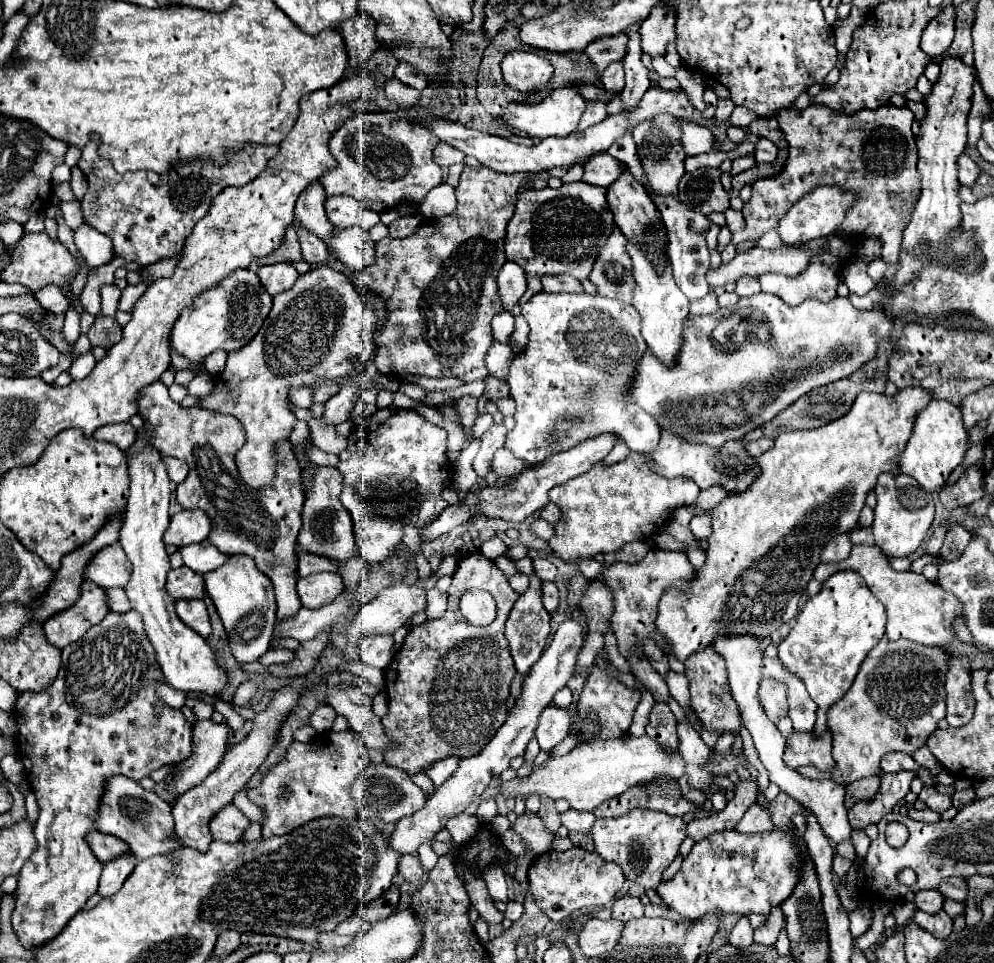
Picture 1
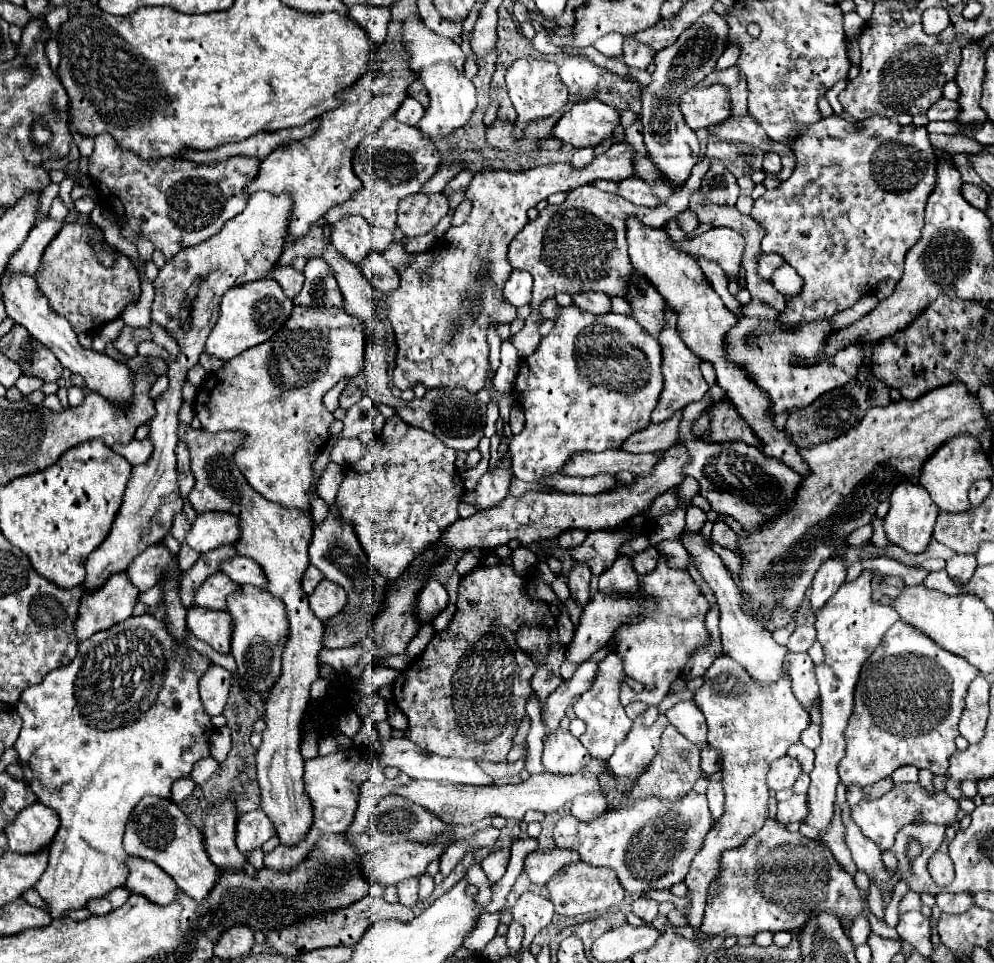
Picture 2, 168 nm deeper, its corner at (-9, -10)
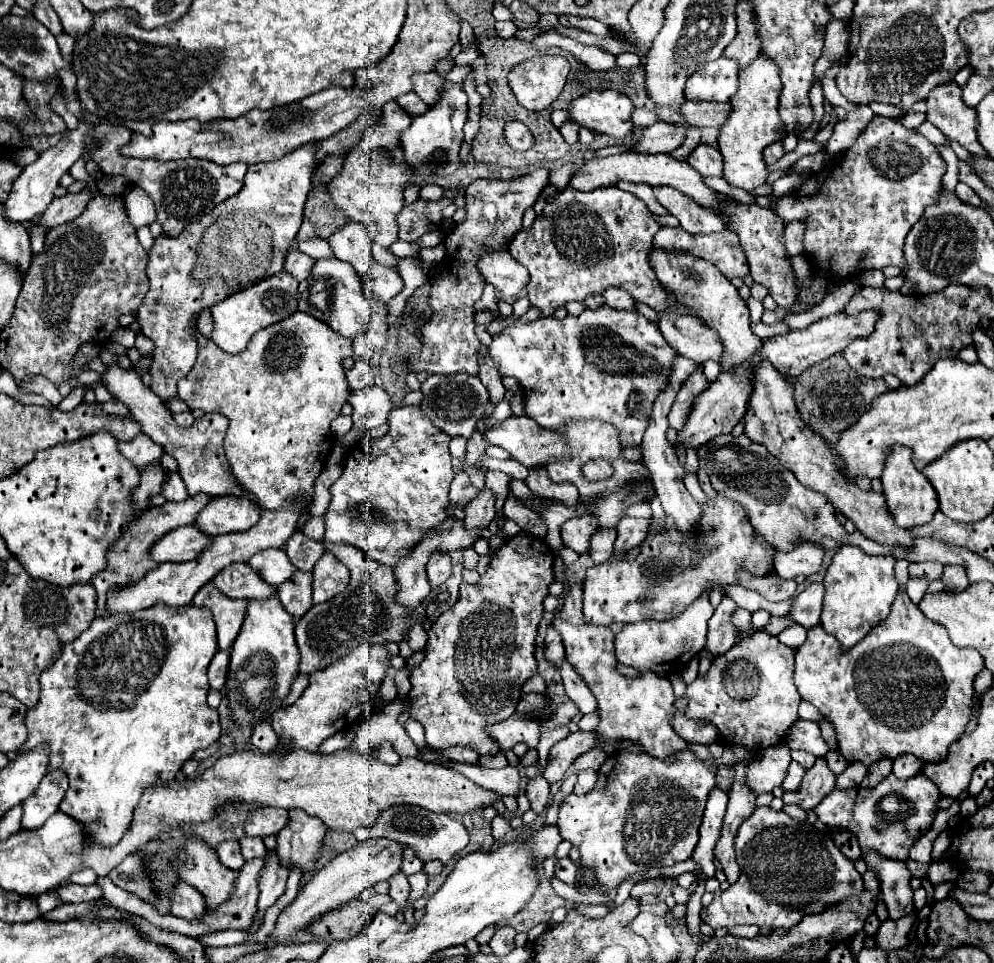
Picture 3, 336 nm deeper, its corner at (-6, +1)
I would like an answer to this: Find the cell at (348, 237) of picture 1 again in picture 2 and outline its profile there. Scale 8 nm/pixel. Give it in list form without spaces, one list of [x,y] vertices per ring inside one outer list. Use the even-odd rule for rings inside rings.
[[[372,252],[368,254],[368,258],[364,260],[362,272],[366,276],[366,280],[372,284],[372,288],[376,288],[378,292],[390,292],[398,288],[398,272],[396,268],[392,268],[384,256],[380,252]]]

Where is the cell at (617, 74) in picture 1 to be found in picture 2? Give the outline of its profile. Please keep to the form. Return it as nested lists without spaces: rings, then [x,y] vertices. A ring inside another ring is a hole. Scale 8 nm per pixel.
[[[634,34],[630,38],[624,38],[624,46],[622,46],[622,60],[628,66],[636,66],[646,70],[648,64],[652,64],[654,58],[654,50],[650,50],[650,46],[642,46],[642,42],[634,42]]]

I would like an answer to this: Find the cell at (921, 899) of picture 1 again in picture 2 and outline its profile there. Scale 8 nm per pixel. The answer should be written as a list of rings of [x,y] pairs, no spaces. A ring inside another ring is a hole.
[[[944,892],[944,894],[936,896],[936,904],[946,914],[964,914],[966,910],[970,910],[974,906],[974,894],[968,894],[968,892],[958,892],[958,894]]]

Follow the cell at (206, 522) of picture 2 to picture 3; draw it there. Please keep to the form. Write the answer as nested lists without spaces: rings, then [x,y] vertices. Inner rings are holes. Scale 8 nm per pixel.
[[[227,495],[211,499],[197,515],[195,527],[207,537],[215,537],[233,531],[247,531],[259,521],[259,517],[261,517],[259,505],[245,497]]]

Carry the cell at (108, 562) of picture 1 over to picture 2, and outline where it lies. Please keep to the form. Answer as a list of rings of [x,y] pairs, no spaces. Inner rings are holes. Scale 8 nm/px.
[[[156,544],[146,548],[130,566],[128,566],[128,576],[134,582],[138,590],[148,590],[152,588],[166,570],[176,568],[176,554],[170,552],[166,546]]]

